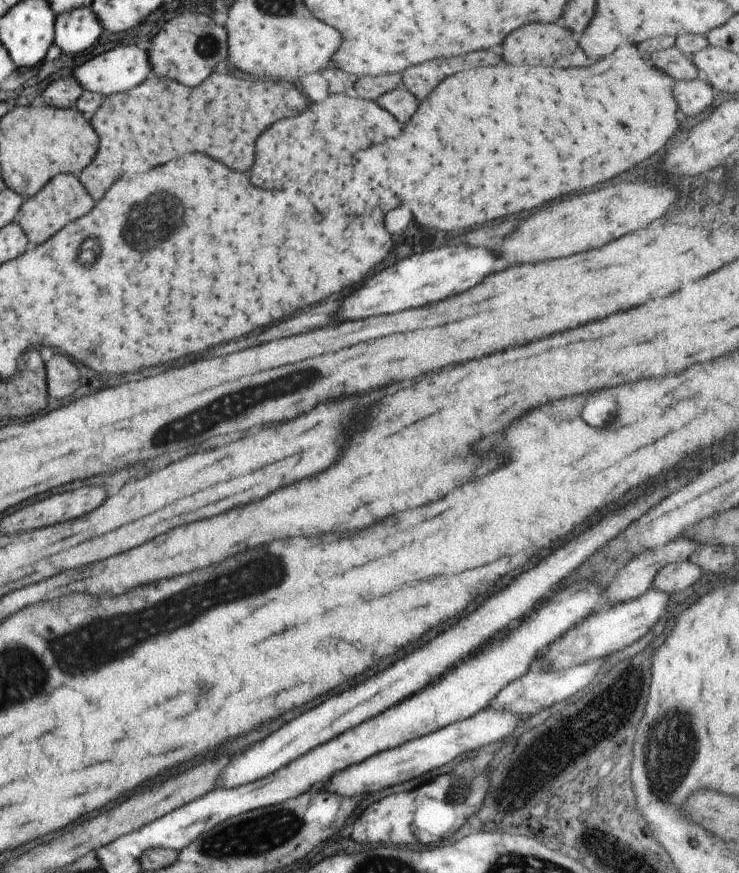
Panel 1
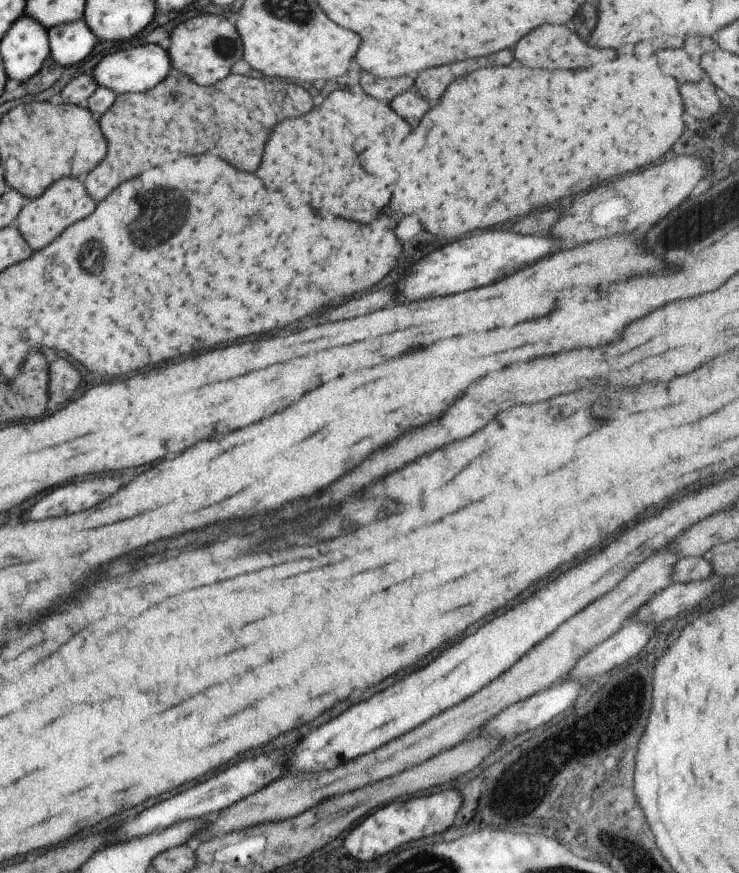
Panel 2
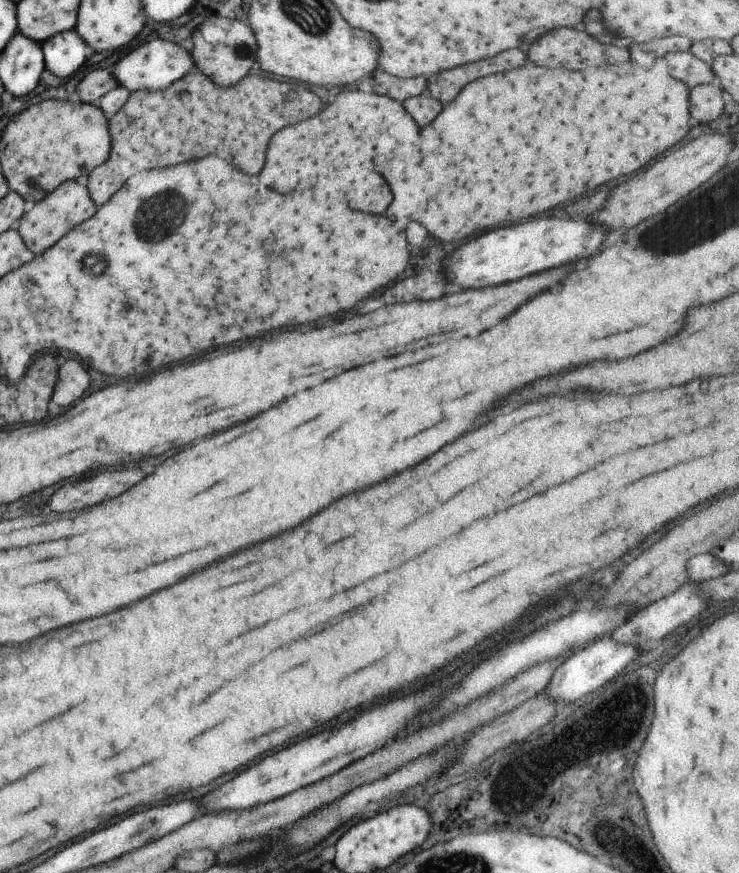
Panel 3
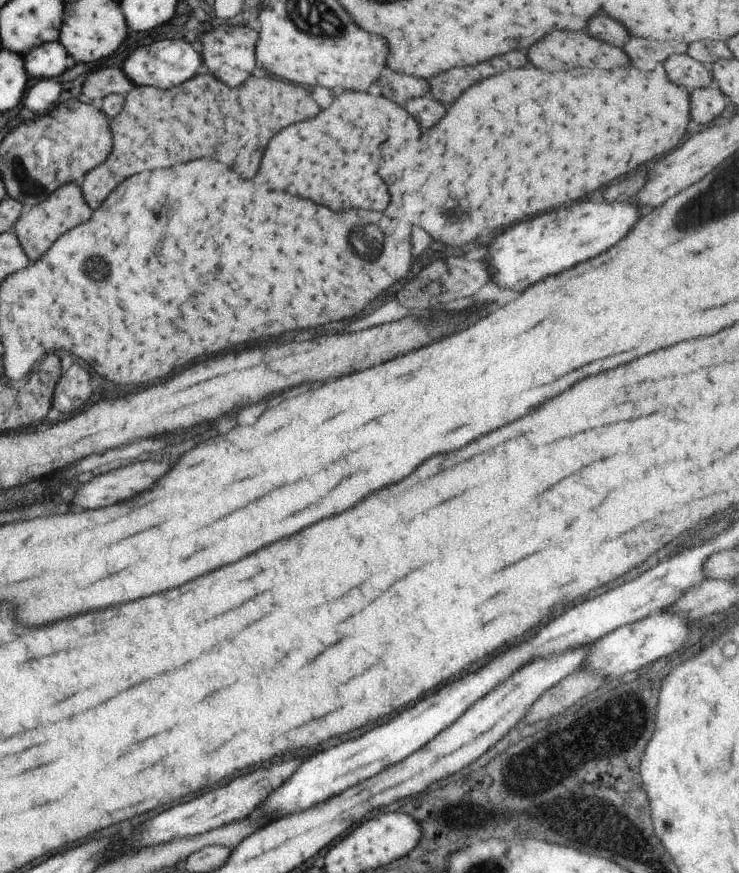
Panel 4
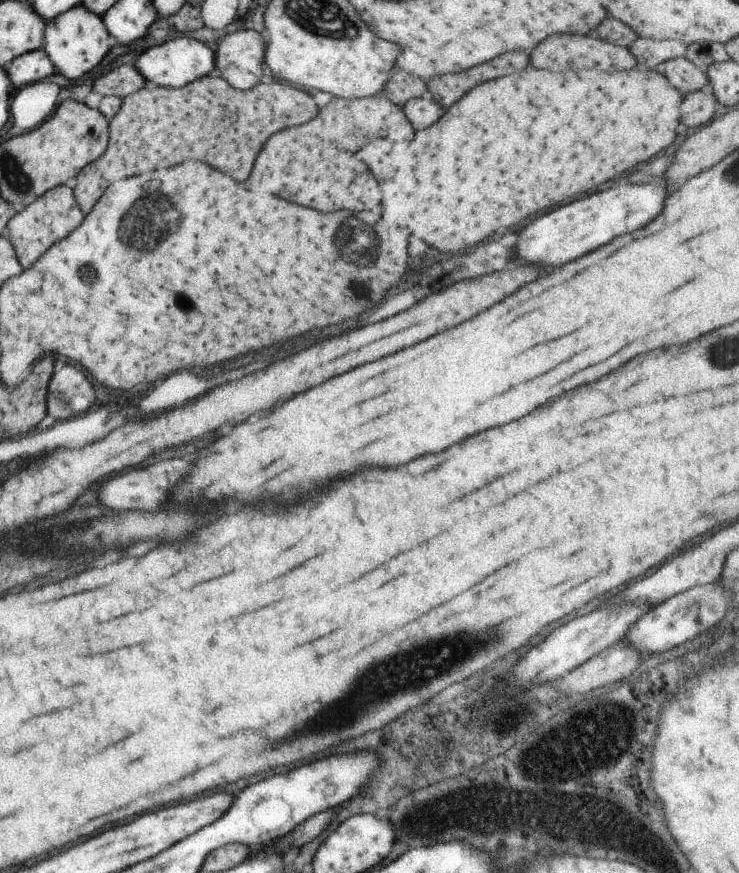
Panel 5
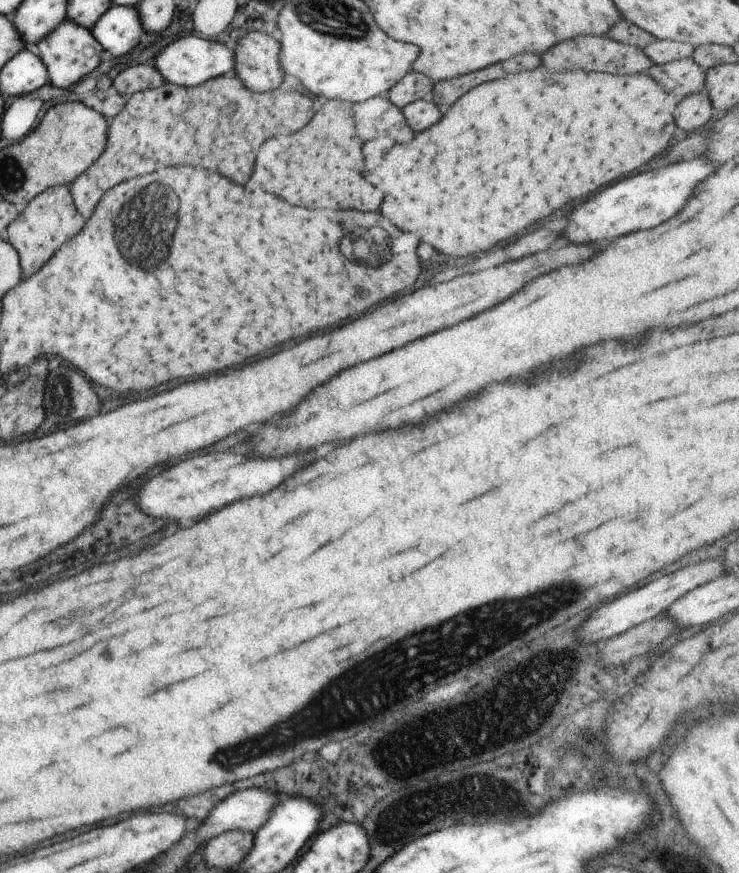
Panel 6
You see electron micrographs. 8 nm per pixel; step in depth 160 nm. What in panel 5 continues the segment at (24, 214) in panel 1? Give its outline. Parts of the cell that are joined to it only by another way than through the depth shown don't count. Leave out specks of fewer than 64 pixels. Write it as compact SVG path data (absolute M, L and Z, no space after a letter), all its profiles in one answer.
M60 185L18 210L8 221L5 235L12 241L20 264L24 268L30 268L55 242L66 238L80 226L84 219L85 214L78 206L73 190Z

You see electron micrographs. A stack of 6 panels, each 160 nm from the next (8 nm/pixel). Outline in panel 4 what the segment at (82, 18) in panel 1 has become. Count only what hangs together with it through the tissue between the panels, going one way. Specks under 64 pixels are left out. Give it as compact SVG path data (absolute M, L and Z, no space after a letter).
M60 40L41 44L24 55L30 77L50 79L60 76L70 66L70 54Z

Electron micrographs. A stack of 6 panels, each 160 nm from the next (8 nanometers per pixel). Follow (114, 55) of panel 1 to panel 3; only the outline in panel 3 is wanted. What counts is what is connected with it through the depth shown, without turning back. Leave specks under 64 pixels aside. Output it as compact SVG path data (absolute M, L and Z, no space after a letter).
M151 40L124 55L124 58L118 60L116 66L112 66L111 71L118 84L130 92L162 90L162 88L168 88L178 78L182 78L192 68L192 62L189 51L176 43L168 40Z

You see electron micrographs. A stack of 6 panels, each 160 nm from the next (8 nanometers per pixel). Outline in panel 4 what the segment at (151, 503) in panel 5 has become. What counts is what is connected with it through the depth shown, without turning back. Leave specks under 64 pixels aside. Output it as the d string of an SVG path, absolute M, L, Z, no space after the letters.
M136 462L106 474L100 474L82 484L76 490L76 500L72 500L80 508L102 508L112 506L116 502L134 498L136 492L148 490L160 476L168 472L166 464L158 462Z

